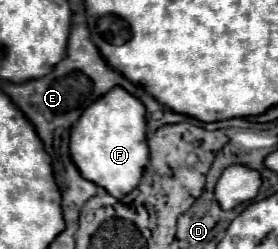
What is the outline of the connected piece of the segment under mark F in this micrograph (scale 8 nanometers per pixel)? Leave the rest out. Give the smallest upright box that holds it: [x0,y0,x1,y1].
[70,88,150,198]

